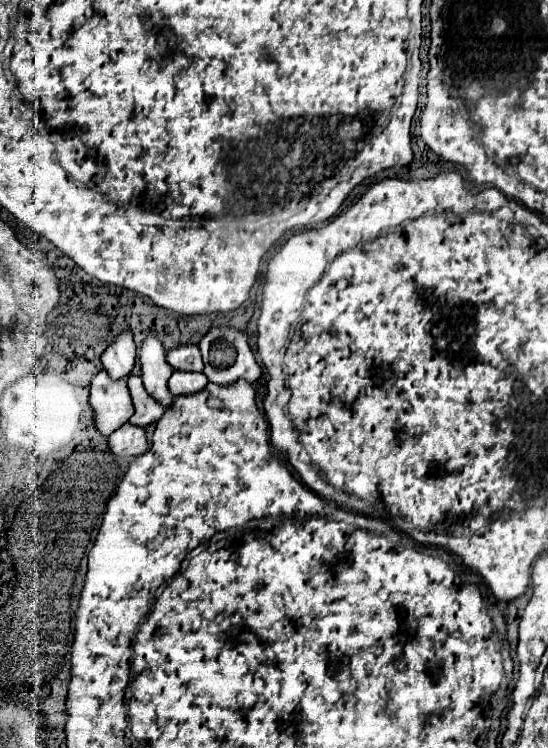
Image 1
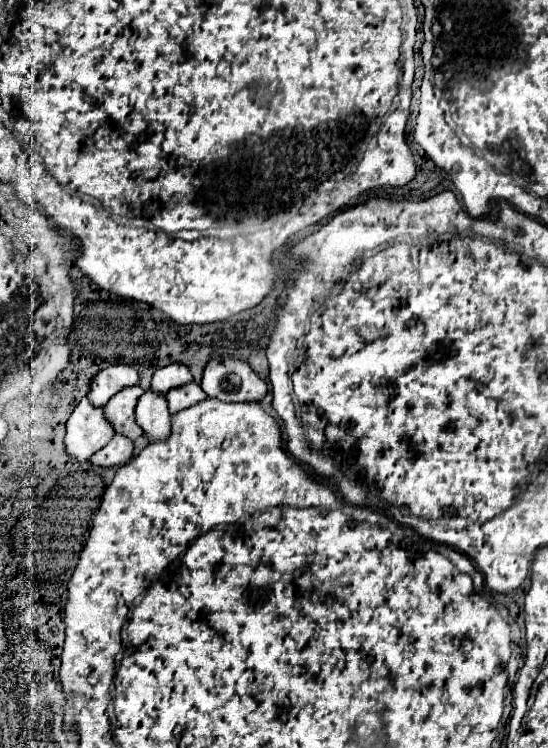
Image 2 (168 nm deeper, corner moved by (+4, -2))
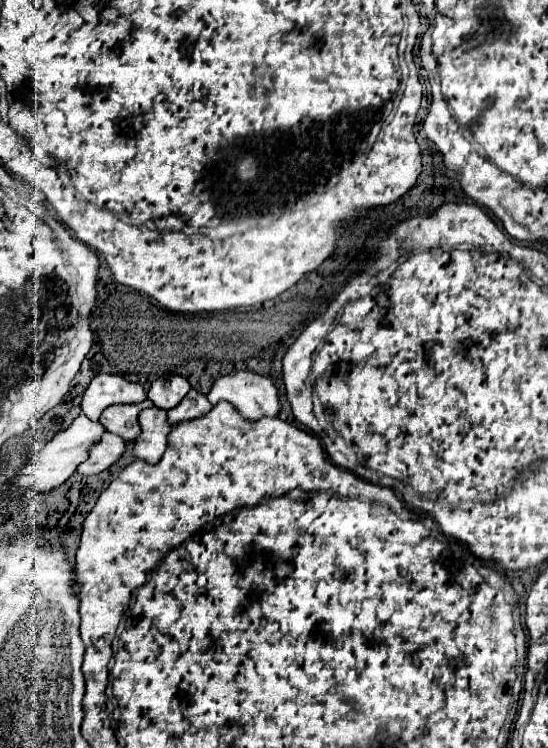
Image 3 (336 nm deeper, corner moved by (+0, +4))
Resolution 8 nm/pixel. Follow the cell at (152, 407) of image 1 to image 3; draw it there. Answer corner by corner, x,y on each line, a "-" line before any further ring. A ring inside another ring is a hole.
149,398
137,404
113,404
105,408
105,412
101,412
99,422
105,426
105,430
121,436
125,442
131,442
131,440
137,440
137,436
141,434
141,428
137,422
139,412
149,406
153,406

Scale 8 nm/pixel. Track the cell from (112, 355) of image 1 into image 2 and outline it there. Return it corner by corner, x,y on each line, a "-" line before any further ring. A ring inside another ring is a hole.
111,364
109,368
101,370
89,388
89,404
95,408
105,406
105,402
109,402
109,398
113,398
117,392
121,392
123,388
135,386
139,382
137,370
133,366
125,366
125,364

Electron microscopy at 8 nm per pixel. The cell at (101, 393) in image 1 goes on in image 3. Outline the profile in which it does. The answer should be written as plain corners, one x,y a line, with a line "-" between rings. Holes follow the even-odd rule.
81,412
67,430
59,432
43,450
39,450
39,452
33,454
33,458
25,464
25,468
15,478
15,482
19,486
25,486
25,488
31,488
31,490
37,490
37,492
47,492
53,486
63,484
77,470
77,466
85,458
89,458
89,450
93,448
93,444
97,444
97,440
101,440
103,434
105,434
105,428
99,422
91,422

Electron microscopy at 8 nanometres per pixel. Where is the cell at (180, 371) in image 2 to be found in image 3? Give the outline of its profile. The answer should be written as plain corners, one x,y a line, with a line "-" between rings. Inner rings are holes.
163,376
151,384
147,396
149,396
149,400
153,400
155,406
169,410
183,400
183,396
189,392
189,388
191,386
189,386
187,378
183,378
183,376

